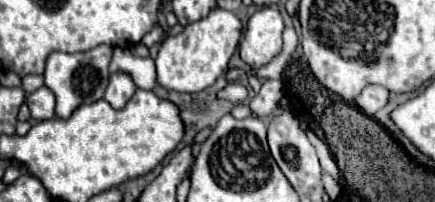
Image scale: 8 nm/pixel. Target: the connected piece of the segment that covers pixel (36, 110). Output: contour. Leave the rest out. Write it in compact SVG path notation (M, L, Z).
M45 86L27 94L27 106L29 106L31 118L35 120L49 120L55 116L55 96Z

